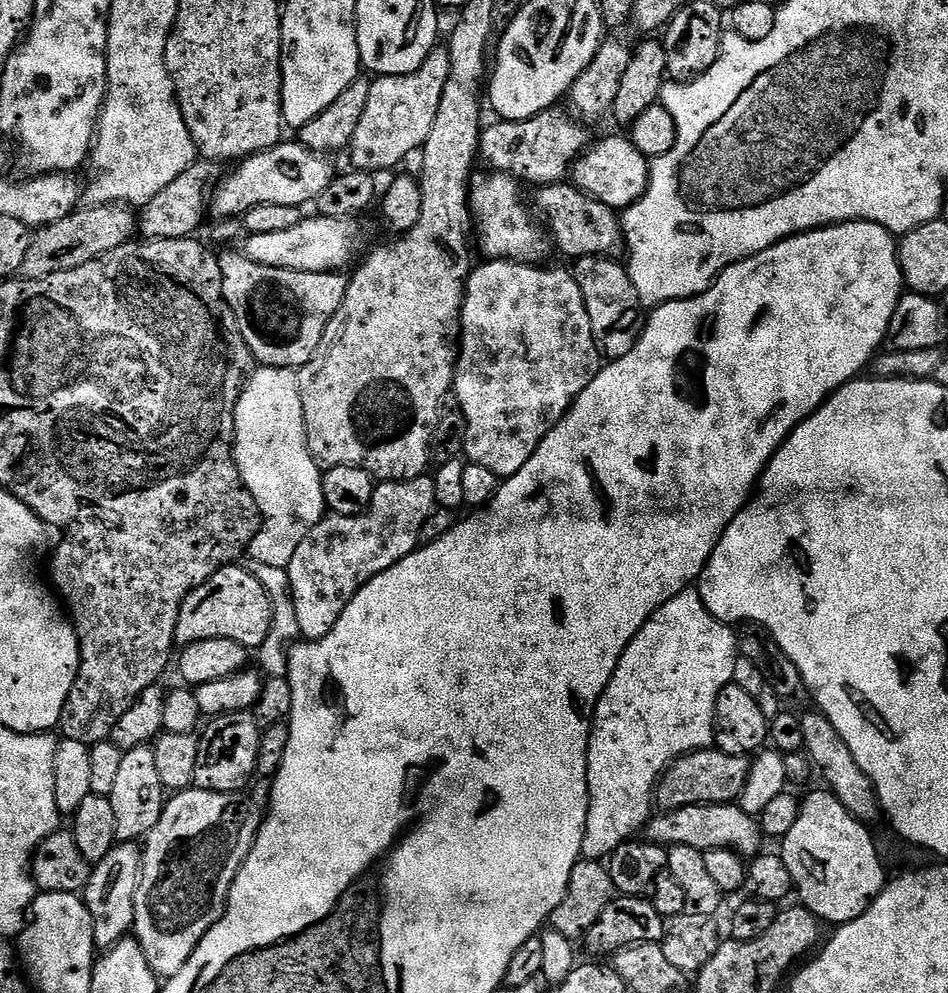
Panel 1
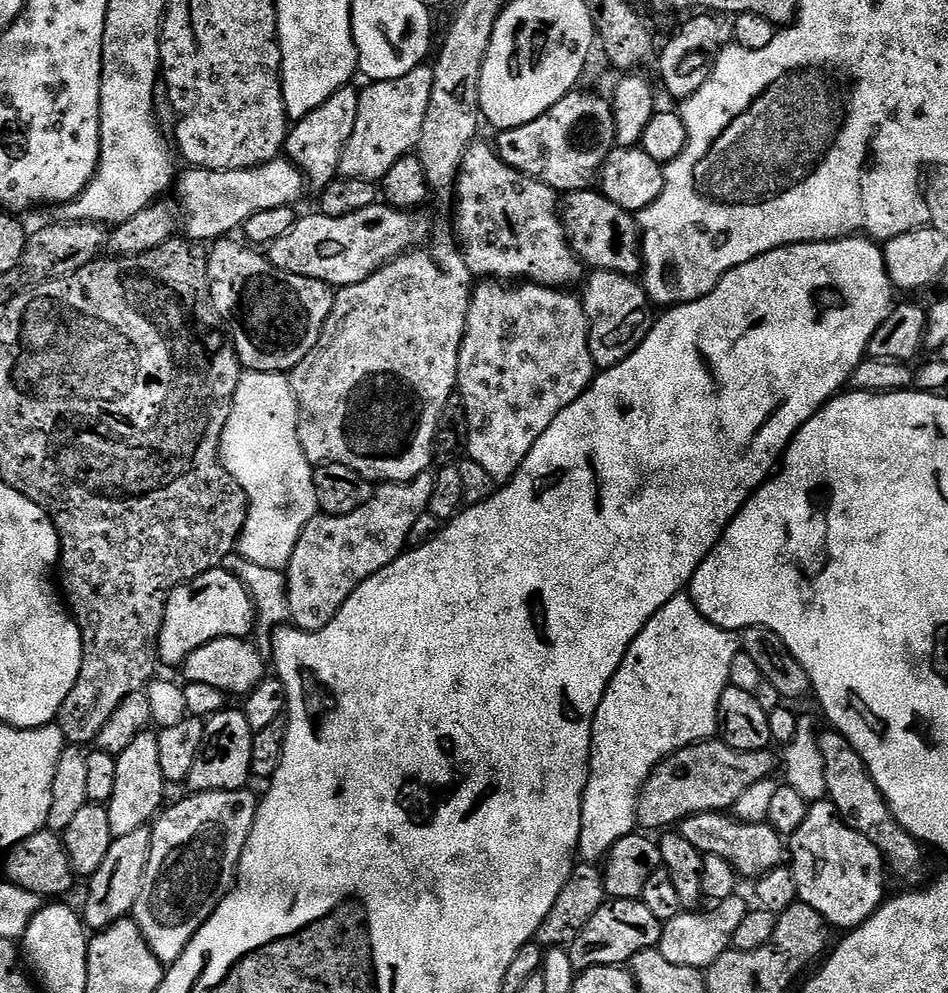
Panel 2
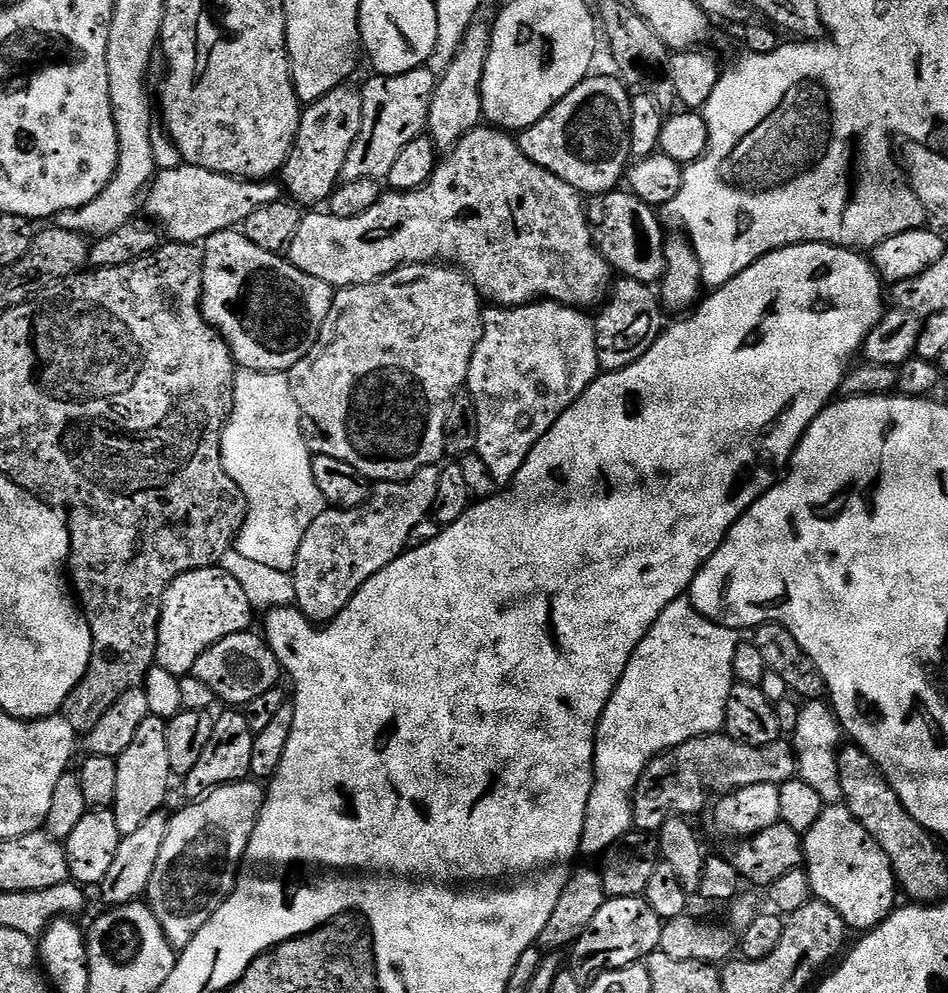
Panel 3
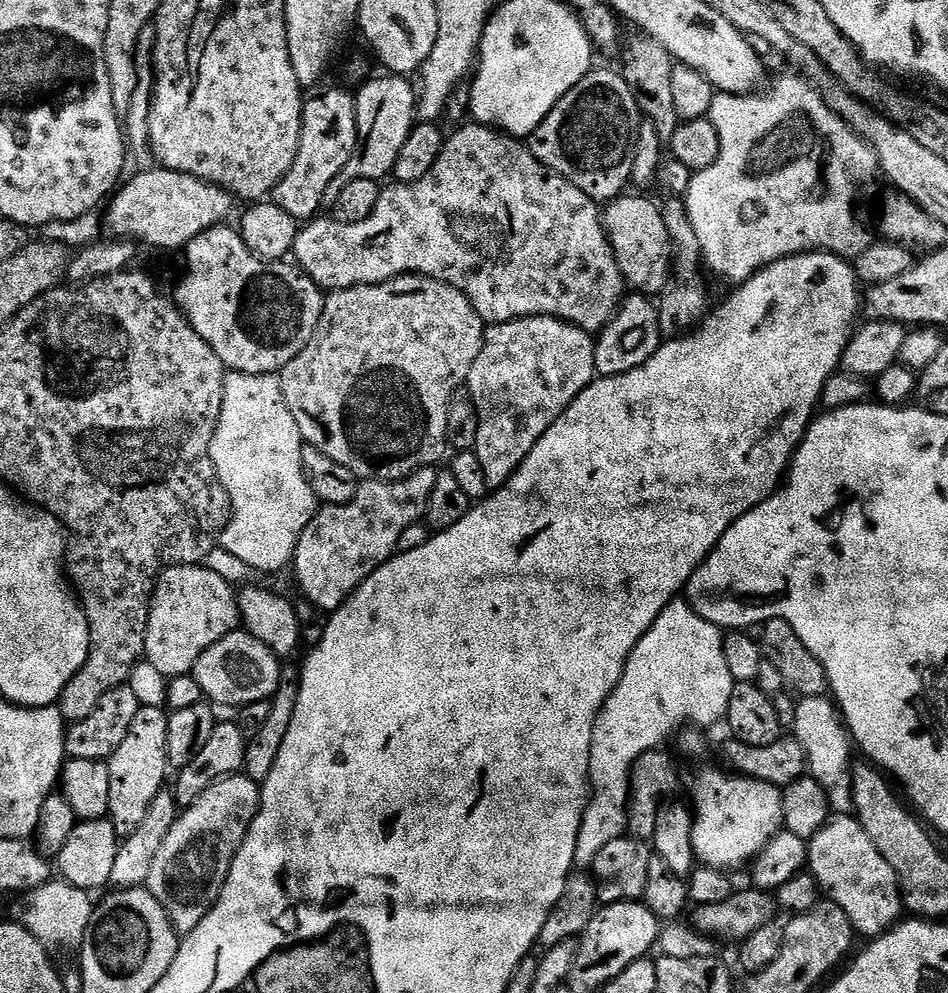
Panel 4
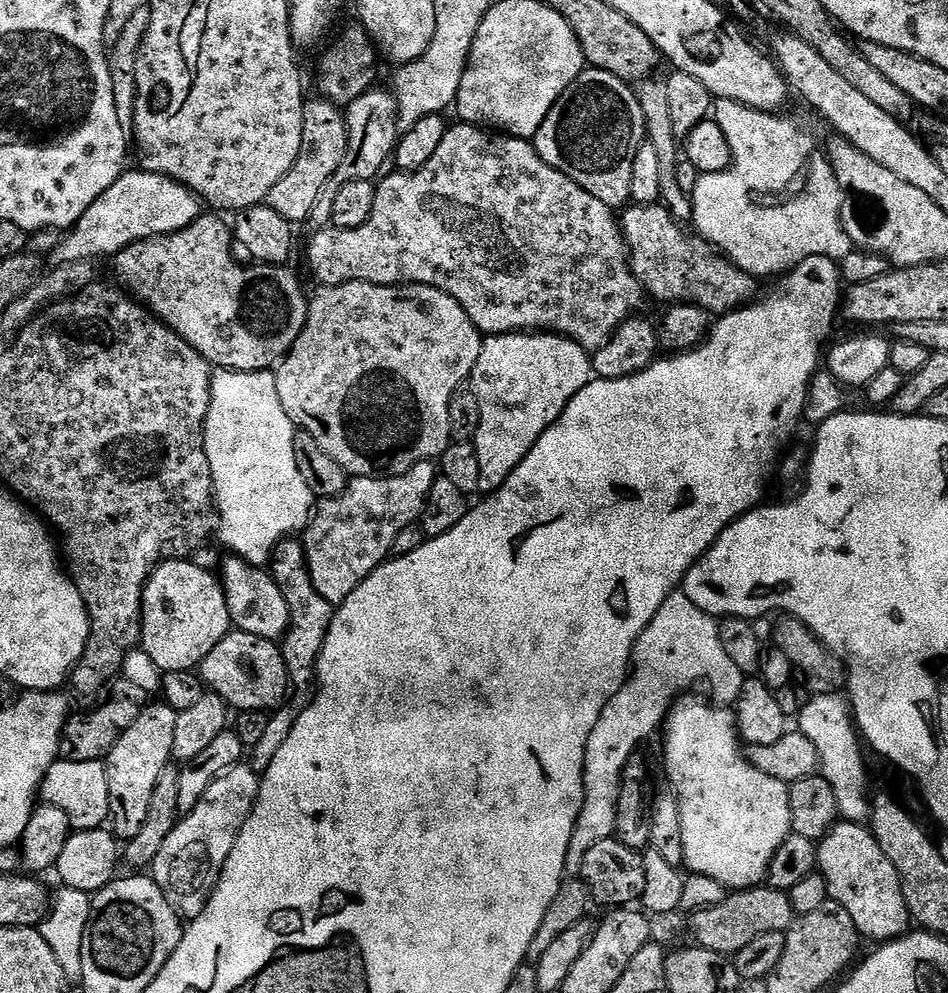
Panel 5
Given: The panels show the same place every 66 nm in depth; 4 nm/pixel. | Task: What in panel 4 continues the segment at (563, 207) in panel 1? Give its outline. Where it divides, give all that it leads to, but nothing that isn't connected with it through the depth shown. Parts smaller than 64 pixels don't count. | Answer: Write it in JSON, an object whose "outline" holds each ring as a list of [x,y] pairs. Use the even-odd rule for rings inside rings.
{"outline":[[[617,196],[615,200],[607,201],[602,212],[602,223],[625,281],[631,287],[633,284],[636,287],[633,289],[640,294],[663,292],[673,271],[672,239],[666,230],[661,205],[644,196]]]}

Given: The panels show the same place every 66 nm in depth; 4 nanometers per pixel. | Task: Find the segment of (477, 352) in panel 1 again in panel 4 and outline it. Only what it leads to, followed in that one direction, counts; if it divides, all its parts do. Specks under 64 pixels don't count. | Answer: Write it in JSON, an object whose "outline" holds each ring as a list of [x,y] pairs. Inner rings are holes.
{"outline":[[[527,316],[526,318],[511,320],[505,324],[493,324],[485,327],[484,345],[478,354],[478,358],[474,358],[474,366],[470,366],[466,391],[471,394],[474,406],[478,410],[478,438],[474,450],[478,454],[478,462],[482,462],[482,470],[486,474],[489,489],[495,490],[502,487],[520,469],[522,462],[530,454],[530,450],[534,450],[534,446],[542,438],[542,434],[546,434],[546,430],[550,430],[550,426],[554,426],[556,419],[571,406],[574,398],[578,398],[578,394],[582,394],[582,390],[586,390],[589,384],[597,379],[596,367],[594,366],[595,353],[596,346],[589,333],[583,332],[578,326],[567,324],[564,320],[559,320],[553,316]]]}

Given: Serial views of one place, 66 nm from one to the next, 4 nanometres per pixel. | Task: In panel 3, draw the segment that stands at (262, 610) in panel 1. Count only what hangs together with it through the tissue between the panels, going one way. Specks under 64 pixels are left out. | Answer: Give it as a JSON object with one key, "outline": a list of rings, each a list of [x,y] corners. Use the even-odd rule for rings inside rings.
{"outline":[[[218,566],[196,568],[168,583],[160,599],[160,619],[156,621],[154,664],[174,677],[189,675],[198,658],[222,638],[247,632],[253,627],[254,609],[242,586]]]}

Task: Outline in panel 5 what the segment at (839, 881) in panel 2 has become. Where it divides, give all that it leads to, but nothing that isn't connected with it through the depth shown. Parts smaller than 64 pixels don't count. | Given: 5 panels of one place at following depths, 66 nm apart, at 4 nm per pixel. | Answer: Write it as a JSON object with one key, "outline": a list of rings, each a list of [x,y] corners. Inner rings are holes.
{"outline":[[[837,823],[819,841],[818,871],[826,878],[829,897],[837,900],[842,910],[854,918],[854,926],[865,941],[897,940],[909,931],[910,917],[906,898],[902,898],[902,882],[898,878],[898,870],[894,870],[894,862],[882,854],[882,846],[878,846],[865,825]]]}

